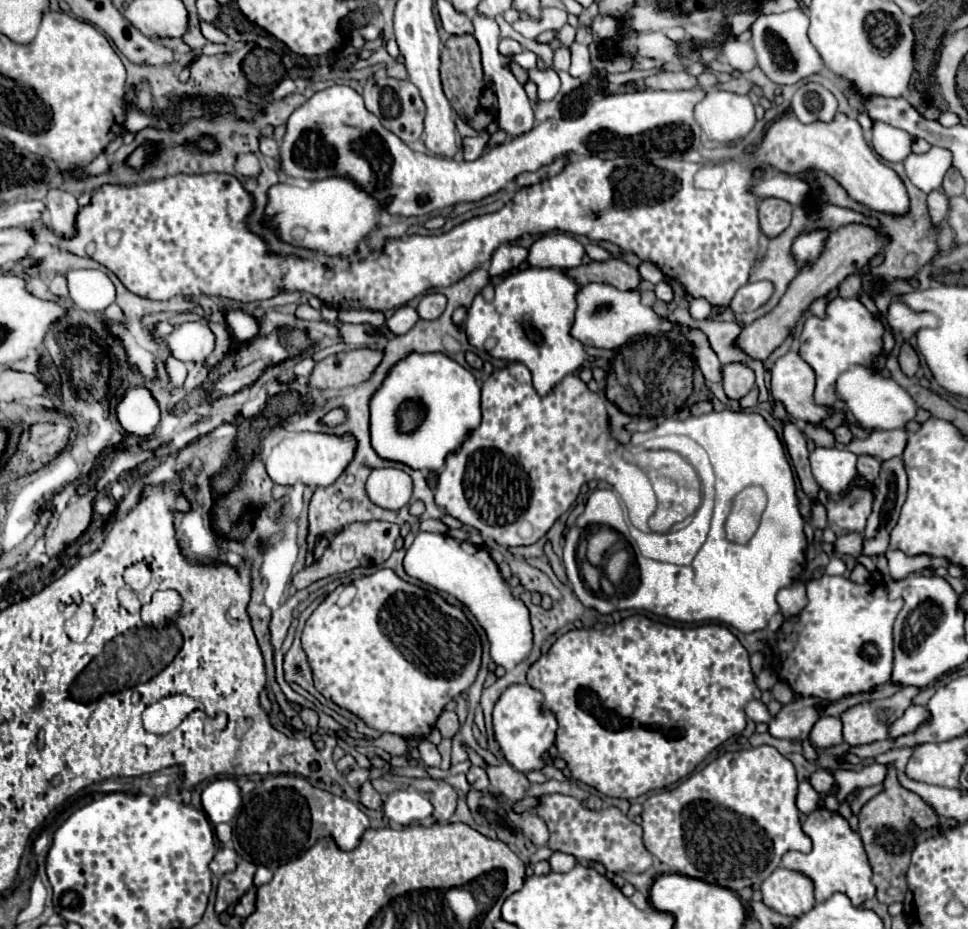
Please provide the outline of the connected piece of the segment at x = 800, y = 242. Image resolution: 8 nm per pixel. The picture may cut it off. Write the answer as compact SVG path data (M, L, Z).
M812 231L812 233L804 233L800 235L800 239L796 239L796 243L792 245L792 253L796 255L798 263L804 261L812 261L816 259L816 255L820 255L820 247L824 247L824 239L828 239L828 231Z

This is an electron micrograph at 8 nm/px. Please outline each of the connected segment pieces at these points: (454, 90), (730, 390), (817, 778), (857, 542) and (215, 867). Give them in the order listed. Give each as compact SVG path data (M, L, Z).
M466 33L466 35L452 35L440 53L440 77L442 77L442 87L444 93L450 101L450 105L456 109L456 113L460 117L464 117L474 129L482 131L486 129L488 123L494 121L492 115L488 115L486 111L480 109L480 91L484 89L484 73L482 73L482 63L480 63L480 47L474 39L474 35Z
M742 363L722 365L722 385L730 399L742 399L754 387L754 371Z
M818 769L816 773L812 773L812 777L810 777L810 783L812 783L812 787L820 793L820 795L828 795L830 791L832 791L832 787L834 787L834 775L828 771L828 769Z
M852 533L852 535L844 535L844 537L840 537L838 541L836 541L836 551L840 553L840 555L844 555L844 553L848 553L848 555L860 555L862 553L862 541L864 541L864 537L860 535L860 533Z
M222 847L222 849L218 849L218 853L214 855L214 859L210 861L210 871L216 875L216 877L220 877L220 875L224 875L224 873L230 873L230 871L234 871L236 869L236 863L238 863L238 855L236 855L236 851L232 851L232 849L228 849L228 847Z

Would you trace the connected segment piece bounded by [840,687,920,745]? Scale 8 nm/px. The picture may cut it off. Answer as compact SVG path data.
M902 687L890 697L868 699L854 707L848 707L842 719L842 735L848 745L866 745L880 739L888 739L888 727L910 707L912 697L920 689Z

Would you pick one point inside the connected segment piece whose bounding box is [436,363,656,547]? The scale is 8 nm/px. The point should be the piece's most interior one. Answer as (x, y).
(560, 441)

